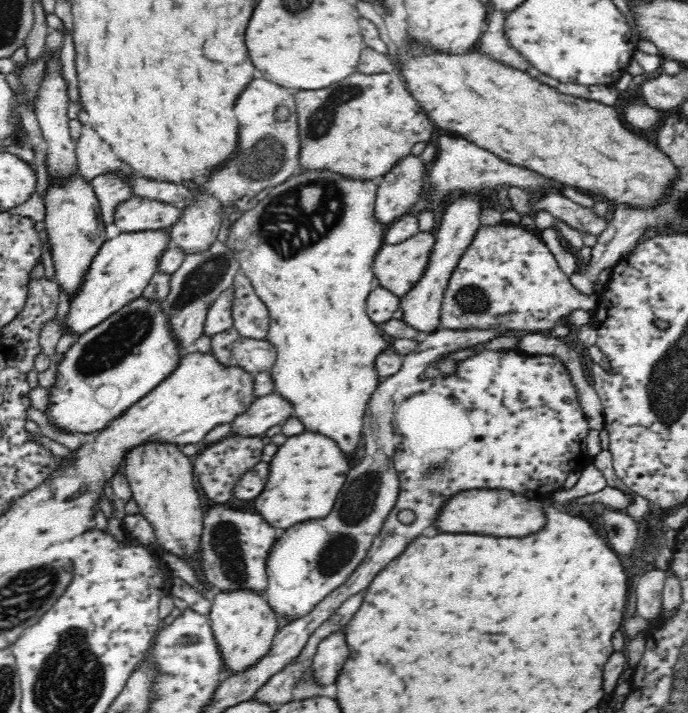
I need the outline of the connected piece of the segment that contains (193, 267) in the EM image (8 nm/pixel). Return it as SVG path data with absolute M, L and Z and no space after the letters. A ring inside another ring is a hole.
M214 242L208 249L203 252L191 253L184 258L184 264L171 275L170 281L170 294L162 301L162 309L165 310L166 316L169 318L171 330L179 342L179 347L184 350L186 346L190 346L196 338L200 338L204 332L205 320L207 317L208 309L218 300L219 296L230 289L235 281L235 276L240 272L238 259L235 253L231 250L226 243Z

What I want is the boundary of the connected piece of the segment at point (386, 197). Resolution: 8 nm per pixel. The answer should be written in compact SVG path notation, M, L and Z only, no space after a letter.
M410 154L384 176L374 178L378 183L375 215L382 225L389 226L398 217L412 214L412 207L422 197L427 170L420 156Z

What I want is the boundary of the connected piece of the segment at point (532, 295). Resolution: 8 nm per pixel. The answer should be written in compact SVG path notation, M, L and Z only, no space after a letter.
M501 222L496 226L482 226L462 262L454 269L444 292L440 326L452 330L509 328L521 334L537 331L546 333L573 310L594 312L597 302L597 294L586 295L574 289L569 276L562 272L542 236L522 226L505 226Z

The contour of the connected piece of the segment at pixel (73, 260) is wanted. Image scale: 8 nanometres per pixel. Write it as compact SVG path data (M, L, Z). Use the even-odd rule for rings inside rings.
M76 168L76 172L70 174L70 178L66 178L66 180L55 180L53 176L49 176L49 172L47 174L50 182L43 196L45 204L45 218L43 221L46 224L45 231L51 245L52 261L54 261L54 271L56 273L54 280L69 297L69 302L72 302L74 296L82 290L81 284L85 281L85 276L90 274L90 266L92 266L94 258L98 256L98 252L102 250L102 246L108 240L106 225L104 225L99 207L100 203L91 185L91 180L82 178L79 168Z

